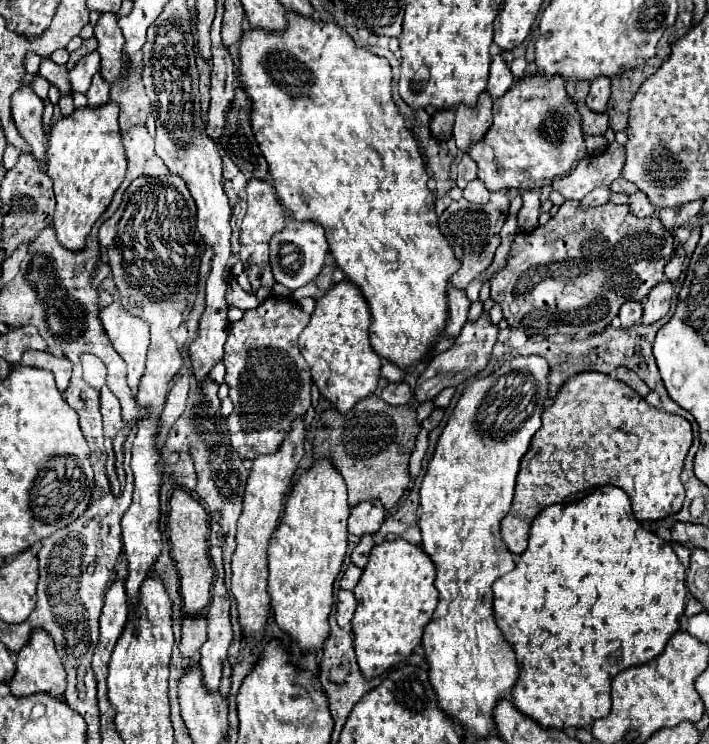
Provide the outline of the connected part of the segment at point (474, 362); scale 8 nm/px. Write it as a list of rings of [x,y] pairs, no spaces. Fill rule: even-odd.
[[[484,312],[480,316],[478,322],[466,322],[460,336],[456,338],[454,346],[448,348],[446,352],[434,356],[434,360],[424,368],[424,372],[418,376],[416,382],[416,390],[414,390],[414,398],[416,402],[426,402],[426,400],[434,400],[444,388],[450,386],[458,386],[464,380],[468,380],[470,376],[478,374],[490,360],[492,354],[492,346],[496,344],[496,336],[498,336],[498,326],[488,322],[488,314]]]

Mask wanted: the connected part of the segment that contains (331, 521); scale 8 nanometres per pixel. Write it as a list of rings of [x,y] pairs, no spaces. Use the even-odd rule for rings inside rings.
[[[314,464],[294,484],[284,516],[268,540],[268,592],[274,620],[302,652],[320,650],[330,634],[328,616],[334,606],[332,584],[346,556],[348,516],[350,506],[340,472],[332,464]]]

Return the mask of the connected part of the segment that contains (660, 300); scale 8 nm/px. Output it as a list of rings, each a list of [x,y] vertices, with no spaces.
[[[664,280],[652,288],[652,292],[646,296],[644,302],[644,314],[642,314],[642,324],[652,324],[660,320],[662,316],[668,314],[670,310],[670,298],[672,298],[672,282]]]

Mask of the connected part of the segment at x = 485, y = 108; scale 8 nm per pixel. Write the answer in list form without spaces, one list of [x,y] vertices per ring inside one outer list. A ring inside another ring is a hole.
[[[482,92],[474,108],[460,104],[454,112],[456,112],[456,124],[452,138],[458,150],[466,152],[472,144],[480,142],[488,132],[488,128],[492,126],[492,98],[488,96],[488,92]]]

